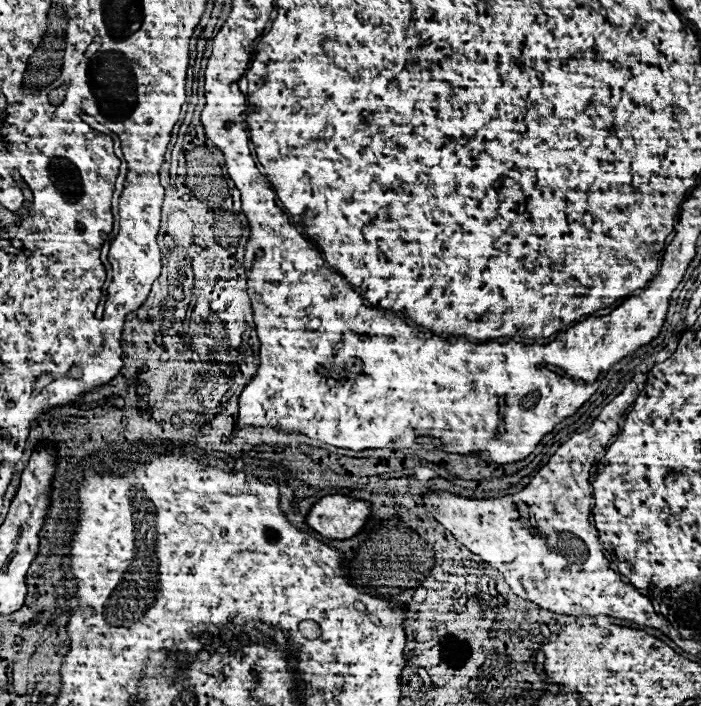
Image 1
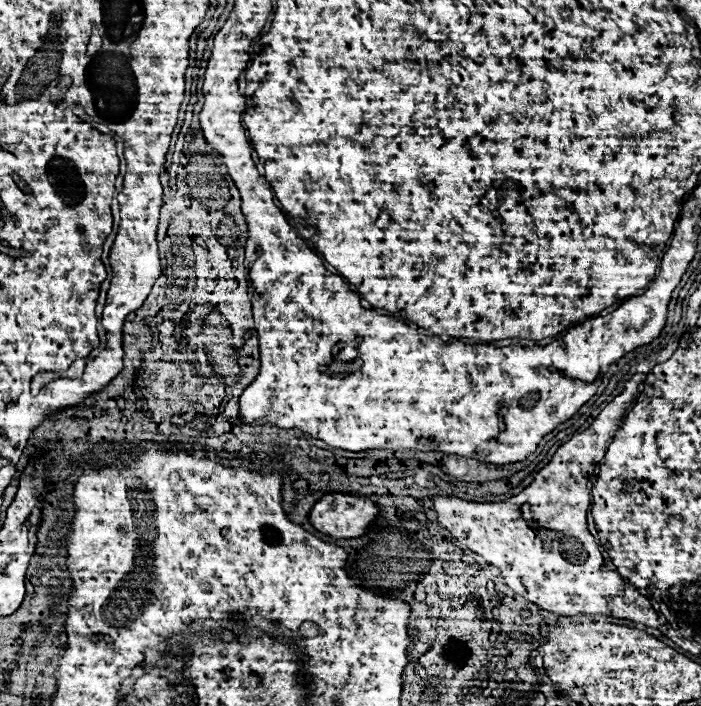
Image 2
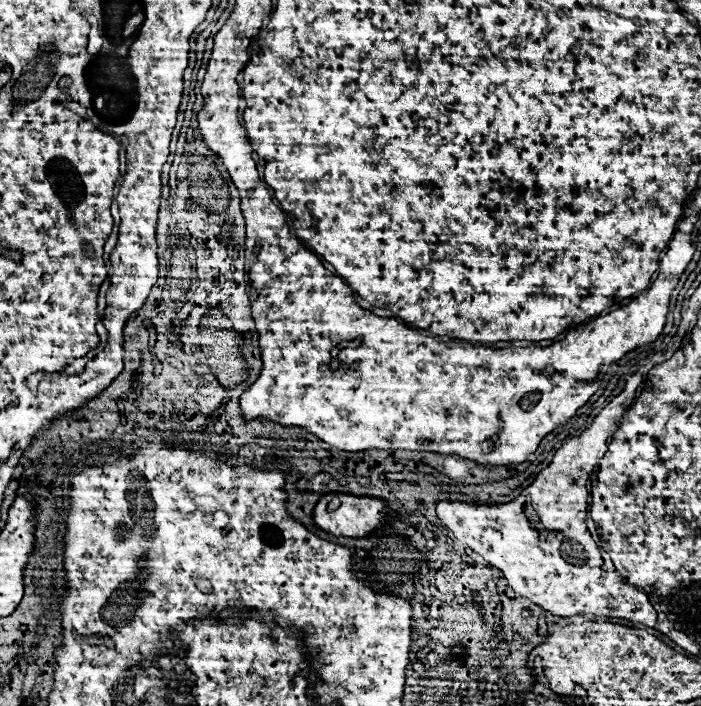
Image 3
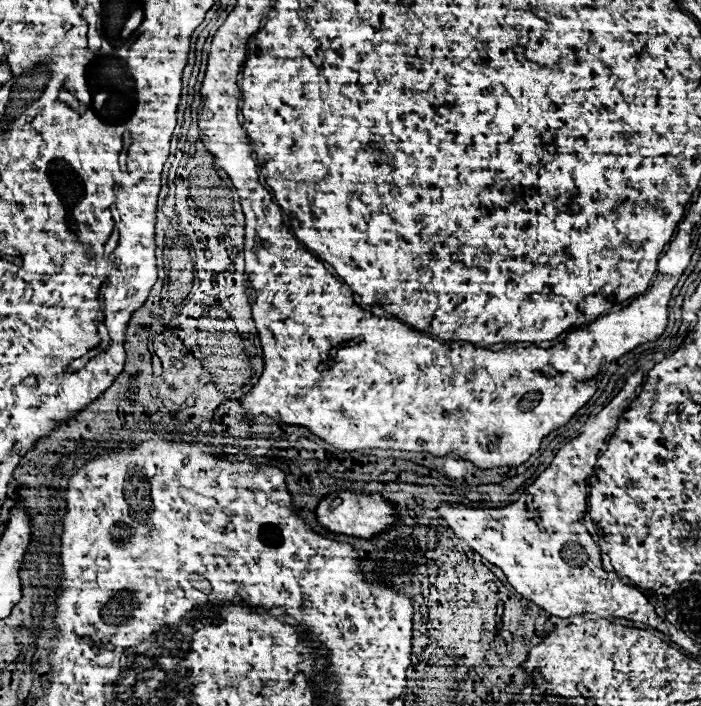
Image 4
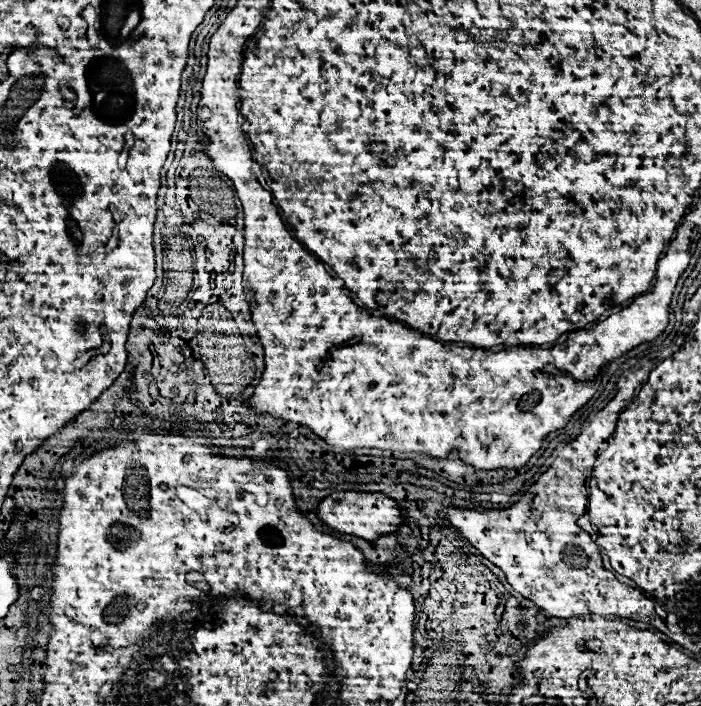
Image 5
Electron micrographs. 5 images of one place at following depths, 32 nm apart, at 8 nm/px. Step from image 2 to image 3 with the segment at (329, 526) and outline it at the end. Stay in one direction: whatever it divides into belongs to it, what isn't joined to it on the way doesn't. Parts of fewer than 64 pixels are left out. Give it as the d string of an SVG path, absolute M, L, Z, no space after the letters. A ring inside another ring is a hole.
M340 492L322 496L312 518L320 530L346 538L364 538L388 520L380 500Z

